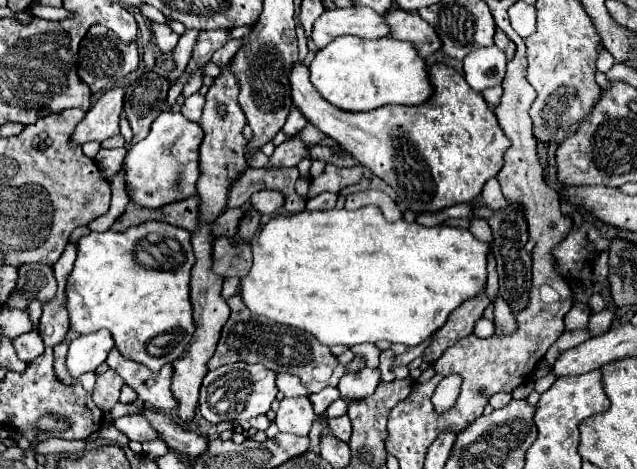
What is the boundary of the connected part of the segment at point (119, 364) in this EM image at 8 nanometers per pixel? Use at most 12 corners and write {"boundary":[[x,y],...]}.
{"boundary":[[116,347],[106,363],[156,409],[176,407],[174,371],[124,359]]}

